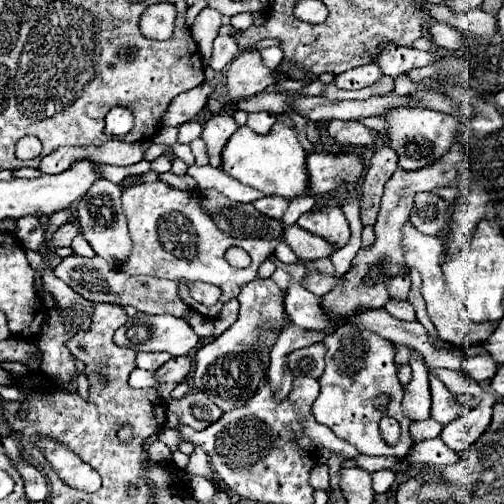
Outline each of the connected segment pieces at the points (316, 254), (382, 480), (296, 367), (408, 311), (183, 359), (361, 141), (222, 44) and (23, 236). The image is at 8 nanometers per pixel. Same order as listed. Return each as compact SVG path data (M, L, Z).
M285 226L283 232L283 242L287 242L297 258L301 260L317 260L317 258L329 258L333 254L333 244L329 244L325 238L319 238L303 228L295 226Z
M377 470L371 474L371 482L373 482L373 492L375 494L383 494L389 490L389 486L395 480L395 472L393 470Z
M319 342L301 350L293 350L287 356L287 368L295 378L297 376L319 378L325 368L325 344Z
M389 300L387 304L385 304L385 310L391 314L391 316L395 316L395 318L399 318L399 320L415 320L415 308L409 304L409 302L399 302L399 300Z
M177 356L177 358L171 358L167 364L163 364L155 374L159 376L161 382L179 382L187 378L187 374L191 372L191 366L193 366L191 356Z
M333 120L333 126L327 128L327 132L345 146L373 146L375 138L369 128L365 128L361 122L341 122Z
M217 36L213 42L211 68L215 72L221 72L237 54L239 54L239 46L237 46L233 36Z
M23 216L21 220L17 220L15 238L19 240L19 244L23 248L39 250L41 242L43 242L43 234L45 234L45 228L39 224L37 216Z

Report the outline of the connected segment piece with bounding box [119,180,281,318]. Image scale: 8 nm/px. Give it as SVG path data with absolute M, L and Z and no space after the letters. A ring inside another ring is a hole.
M155 180L151 184L137 184L137 186L123 188L121 202L123 202L123 212L125 212L125 218L129 224L131 240L133 240L129 258L125 260L125 264L119 266L121 272L125 272L129 276L147 274L147 276L155 276L155 278L177 280L179 282L177 294L181 296L181 300L191 310L203 314L205 318L215 318L227 300L239 296L241 288L257 276L261 262L267 260L275 252L277 244L281 241L263 240L263 238L233 238L227 232L219 230L217 224L213 222L213 218L203 210L199 190L183 192L183 190L163 184L159 180ZM231 246L241 246L243 250L247 250L247 254L251 256L249 268L239 270L239 268L229 266L229 262L225 260L225 252ZM185 280L187 282L201 280L207 284L215 284L217 288L221 288L219 302L209 308L195 302L189 296Z

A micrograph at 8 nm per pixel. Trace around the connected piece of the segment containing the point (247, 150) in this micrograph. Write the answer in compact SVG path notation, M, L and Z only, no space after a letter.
M277 122L273 130L265 136L255 134L249 126L241 126L231 136L229 144L223 150L221 170L239 180L241 184L257 188L263 194L275 194L291 200L295 196L305 196L309 190L309 174L305 172L305 158L307 152L299 144L297 132L293 128L283 126L281 122Z

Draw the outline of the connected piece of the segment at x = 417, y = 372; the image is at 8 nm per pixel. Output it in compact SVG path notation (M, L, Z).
M411 350L409 366L413 368L413 378L405 386L405 396L403 396L403 412L405 418L411 422L427 420L429 418L429 408L431 408L431 394L429 394L429 378L427 378L427 366L419 358L417 350Z

